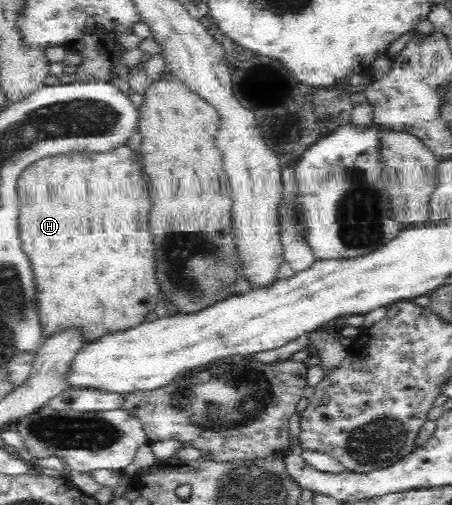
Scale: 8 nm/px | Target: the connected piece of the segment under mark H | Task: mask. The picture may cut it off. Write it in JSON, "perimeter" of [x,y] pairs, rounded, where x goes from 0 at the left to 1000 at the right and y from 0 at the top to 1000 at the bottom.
{"perimeter":[[[281,277],[254,293],[206,301],[204,297],[170,297],[148,305],[122,305],[88,313],[82,321],[64,327],[46,345],[40,356],[40,386],[44,400],[42,451],[46,493],[64,503],[64,515],[73,519],[77,539],[77,566],[82,566],[82,610],[91,626],[91,648],[100,667],[124,661],[131,655],[155,648],[179,651],[188,679],[197,679],[219,665],[243,659],[283,653],[321,638],[321,630],[345,610],[354,590],[354,576],[341,552],[341,489],[334,477],[330,416],[336,404],[330,392],[325,358],[312,352],[312,327],[305,321],[305,303],[294,301],[279,287]]]}

